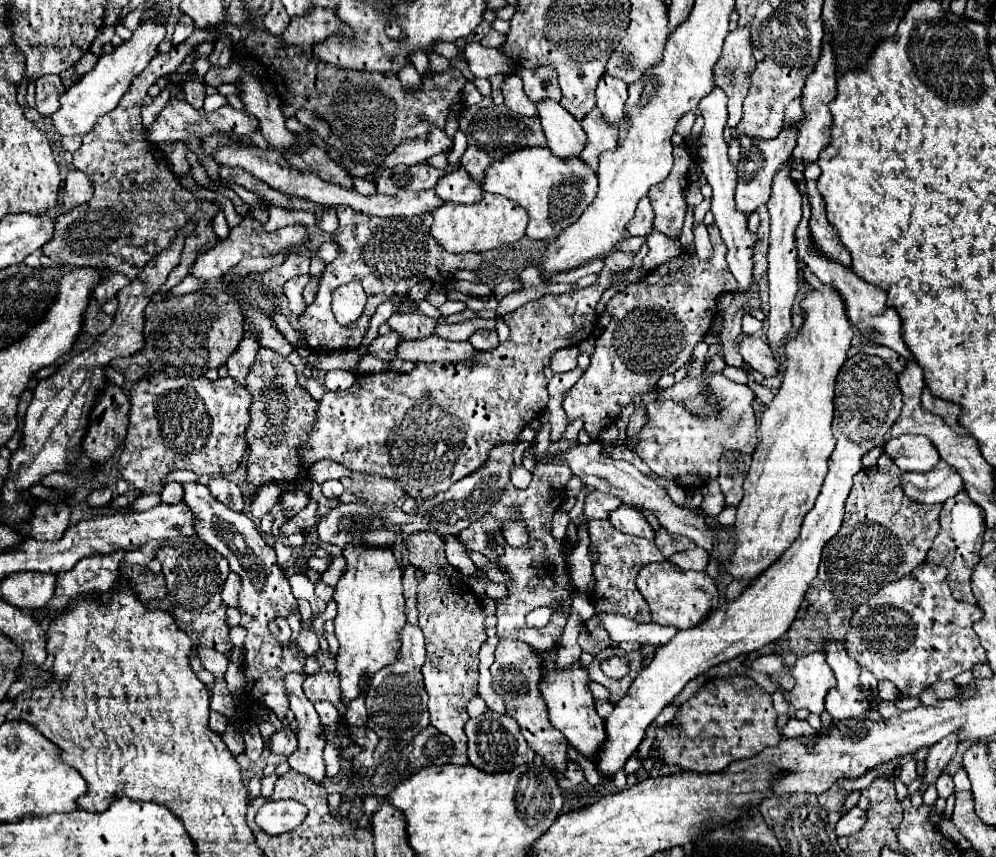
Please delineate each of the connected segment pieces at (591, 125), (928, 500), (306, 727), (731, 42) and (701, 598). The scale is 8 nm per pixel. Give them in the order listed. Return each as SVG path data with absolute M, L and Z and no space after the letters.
M598 108L588 112L588 116L580 124L584 124L584 132L588 136L588 142L580 154L580 160L592 170L598 170L600 154L606 150L614 150L618 144L618 128L610 128L610 124L604 124L604 120L600 120Z
M940 462L936 468L932 468L932 472L906 472L902 478L902 488L912 500L918 500L922 504L934 504L962 492L964 480L952 466Z
M290 672L284 676L284 688L288 692L290 710L296 714L298 722L298 748L288 758L288 762L296 772L310 776L310 780L314 782L322 782L324 780L322 750L326 742L322 740L320 734L324 728L314 710L314 704L304 694L302 686L306 678L308 674L304 672Z
M738 26L732 30L720 52L720 58L714 66L714 82L728 96L728 126L736 126L742 118L742 104L750 88L750 76L756 68L756 60L752 56L750 30Z
M668 560L646 564L636 578L636 586L650 606L652 622L664 626L678 626L680 630L700 624L712 610L712 602L718 596L714 580L706 572L676 570Z

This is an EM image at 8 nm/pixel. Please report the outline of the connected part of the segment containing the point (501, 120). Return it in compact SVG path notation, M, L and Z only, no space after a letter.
M492 104L488 108L480 108L466 128L466 138L468 138L468 148L462 154L460 162L462 162L462 168L466 168L470 176L474 176L476 182L484 180L486 170L494 162L502 160L506 154L528 148L528 146L546 146L546 136L544 136L540 118L538 116L532 116L532 118L520 116L504 104L502 106Z

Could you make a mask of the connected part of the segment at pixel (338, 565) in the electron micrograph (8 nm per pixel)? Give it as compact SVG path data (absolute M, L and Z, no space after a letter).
M320 540L319 546L324 548L326 551L330 551L330 554L334 554L334 562L332 562L332 564L330 564L330 568L322 574L322 580L324 580L326 584L330 584L330 586L336 586L336 584L338 584L338 580L342 578L342 572L346 570L346 568L344 568L344 566L346 566L346 560L344 560L342 549L338 548L338 546L328 544Z

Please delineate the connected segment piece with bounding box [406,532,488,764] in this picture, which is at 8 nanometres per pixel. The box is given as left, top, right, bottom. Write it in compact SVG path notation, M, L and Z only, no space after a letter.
M418 532L418 534L412 534L408 540L406 540L406 550L408 550L408 560L410 560L410 564L414 564L414 566L418 566L420 570L422 570L422 580L420 580L420 584L418 584L418 612L420 612L420 628L422 628L422 632L424 632L424 636L426 636L426 664L422 666L422 676L424 676L424 686L426 686L426 692L428 692L428 712L430 712L430 724L434 726L434 728L438 728L442 734L446 734L448 738L452 738L452 742L454 742L454 748L456 748L456 756L454 756L454 760L450 760L450 762L454 762L454 764L464 764L464 762L468 762L468 758L466 758L466 734L464 734L464 724L468 722L468 714L466 714L466 704L478 694L478 676L480 676L480 672L478 672L478 664L480 664L480 660L478 660L478 652L480 652L480 648L482 648L482 644L486 642L486 624L484 624L484 620L486 620L486 614L484 614L484 610L482 610L482 604L480 604L480 598L470 590L470 586L468 586L468 582L464 580L464 576L452 566L452 564L448 564L448 560L446 560L446 556L444 556L444 540L442 540L442 536L436 536L436 532Z

